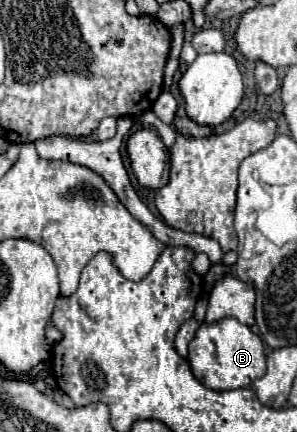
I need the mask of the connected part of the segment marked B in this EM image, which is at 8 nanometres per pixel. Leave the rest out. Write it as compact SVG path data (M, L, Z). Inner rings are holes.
M225 318L217 324L201 324L189 344L187 360L195 378L215 392L251 388L253 382L265 374L265 348L261 338L235 318Z

